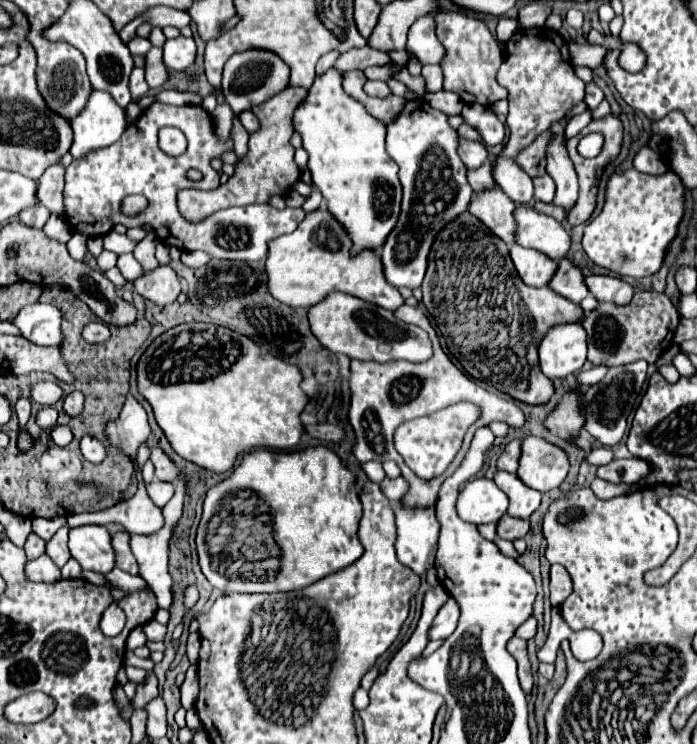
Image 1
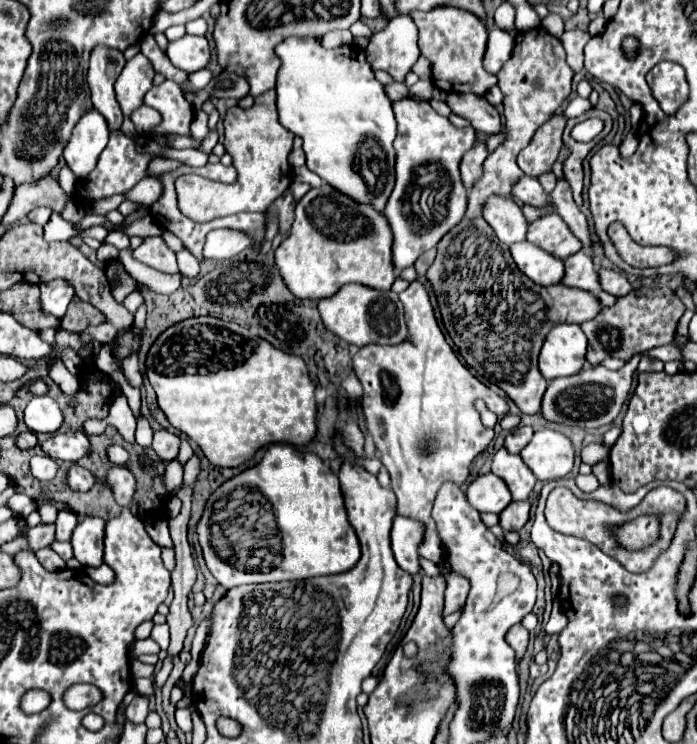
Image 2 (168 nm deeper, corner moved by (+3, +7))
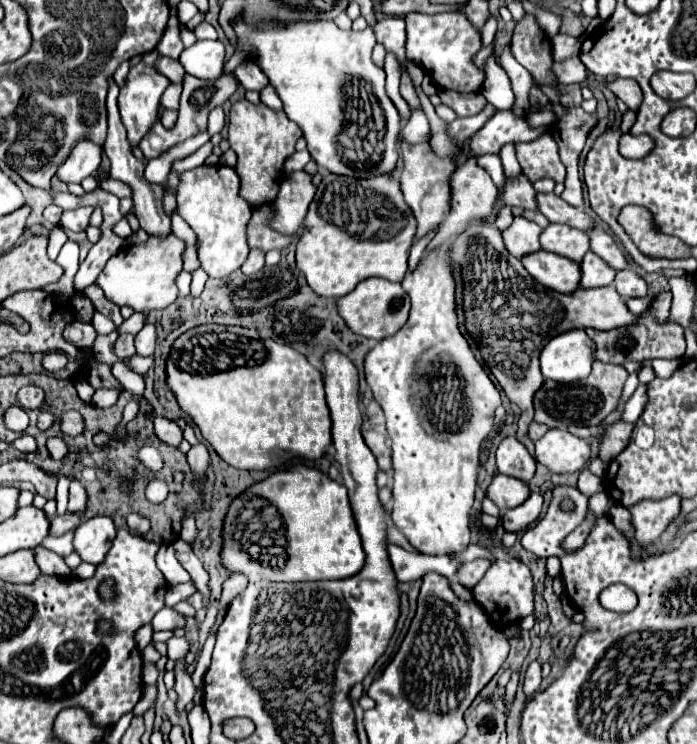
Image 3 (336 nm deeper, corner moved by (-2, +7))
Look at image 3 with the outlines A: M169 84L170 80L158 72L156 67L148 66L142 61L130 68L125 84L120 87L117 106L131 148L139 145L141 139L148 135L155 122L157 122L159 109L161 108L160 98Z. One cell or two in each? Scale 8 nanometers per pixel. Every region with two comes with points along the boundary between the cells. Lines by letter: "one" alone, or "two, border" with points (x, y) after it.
A: one

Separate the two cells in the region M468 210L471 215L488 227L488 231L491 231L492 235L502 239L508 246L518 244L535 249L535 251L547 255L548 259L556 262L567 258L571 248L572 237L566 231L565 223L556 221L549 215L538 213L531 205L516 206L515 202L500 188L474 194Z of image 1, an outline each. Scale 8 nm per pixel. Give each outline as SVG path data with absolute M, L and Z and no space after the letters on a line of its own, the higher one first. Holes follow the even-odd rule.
M500 188L474 194L468 207L471 215L482 221L492 235L502 239L508 246L516 244L518 239L515 209L515 202Z
M531 205L516 206L514 216L518 223L516 244L535 249L552 261L567 258L572 237L566 231L565 223L538 213Z

